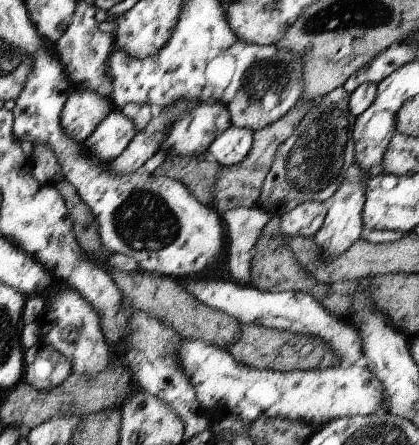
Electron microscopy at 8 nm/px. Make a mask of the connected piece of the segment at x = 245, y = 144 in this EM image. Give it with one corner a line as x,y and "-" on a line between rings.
231,126
212,140
206,154
220,166
235,165
247,157
253,142
251,130

